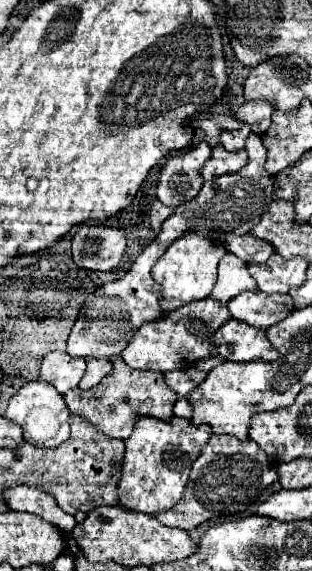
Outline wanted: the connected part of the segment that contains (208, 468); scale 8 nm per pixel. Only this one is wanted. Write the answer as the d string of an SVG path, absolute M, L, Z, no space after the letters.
M219 434L211 436L203 454L195 460L183 498L173 508L155 514L163 524L177 526L181 530L195 530L203 522L229 518L245 512L245 506L255 502L265 488L279 480L277 470L267 460L267 454L255 446L251 438L239 440L235 436Z

